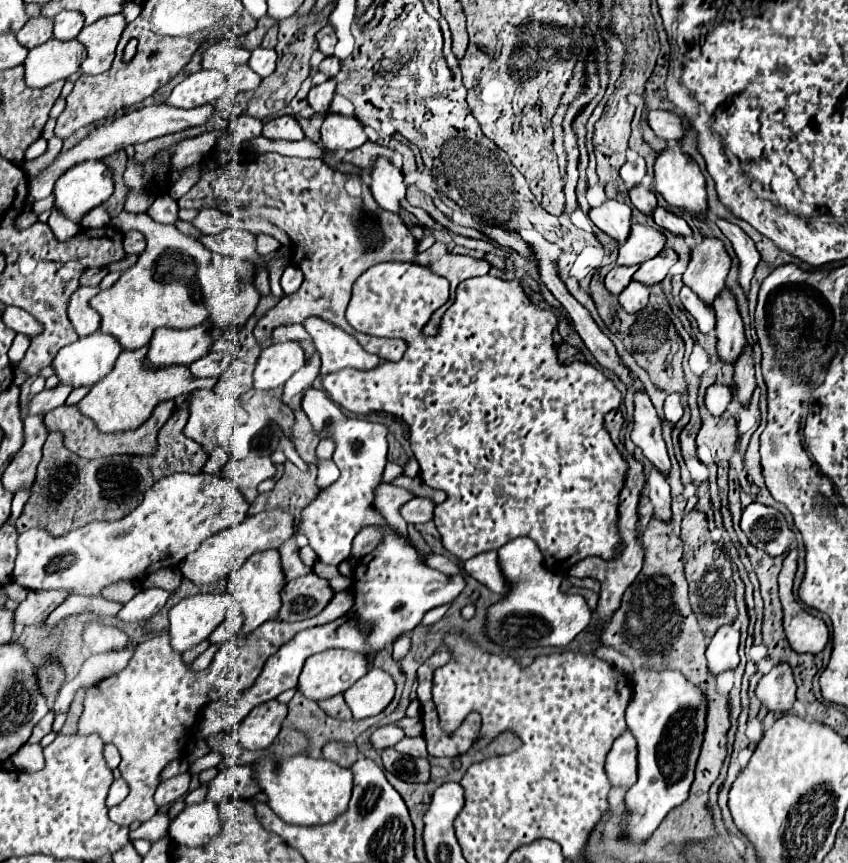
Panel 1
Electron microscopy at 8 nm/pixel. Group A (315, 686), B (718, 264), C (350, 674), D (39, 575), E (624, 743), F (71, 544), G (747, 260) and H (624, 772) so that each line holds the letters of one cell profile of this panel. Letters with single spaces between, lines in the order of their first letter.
A C
B
D F
E H
G

